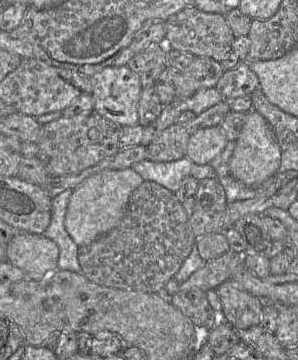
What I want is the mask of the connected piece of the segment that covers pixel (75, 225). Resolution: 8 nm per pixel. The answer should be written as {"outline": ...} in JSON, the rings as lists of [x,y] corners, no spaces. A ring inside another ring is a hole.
{"outline":[[[131,168],[103,170],[84,180],[72,190],[65,215],[65,228],[78,247],[88,245],[117,227],[124,218],[132,192],[143,183]]]}

